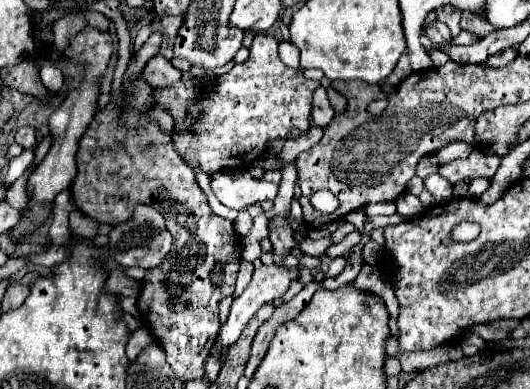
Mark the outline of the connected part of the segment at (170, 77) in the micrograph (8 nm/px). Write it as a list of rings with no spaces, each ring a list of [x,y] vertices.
[[[155,54],[145,70],[143,70],[143,78],[153,86],[153,88],[165,88],[175,84],[177,80],[181,80],[181,70],[175,68],[171,64],[171,60],[167,60],[163,54]]]

